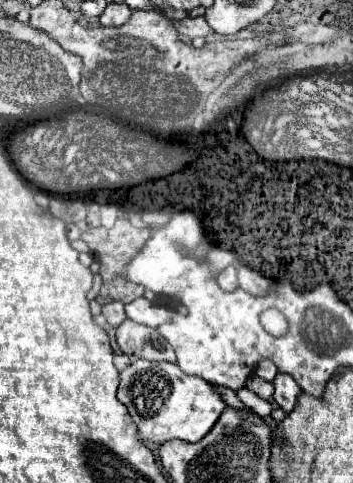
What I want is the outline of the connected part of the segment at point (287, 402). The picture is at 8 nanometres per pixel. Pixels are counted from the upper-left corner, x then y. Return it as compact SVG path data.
M279 373L277 379L273 381L273 385L275 385L275 395L273 395L273 399L277 401L277 405L279 405L285 413L293 411L293 407L295 407L295 403L297 403L297 397L301 395L301 387L299 387L293 379L289 379L289 375L285 375L285 373Z

